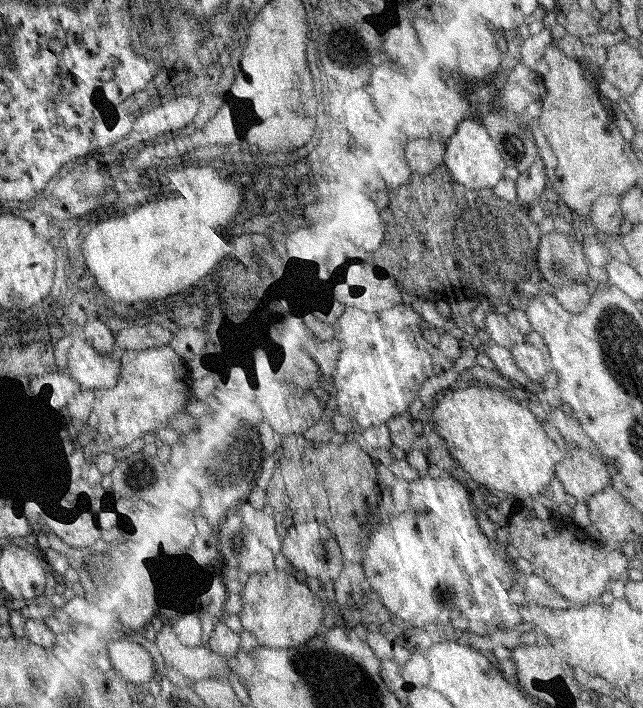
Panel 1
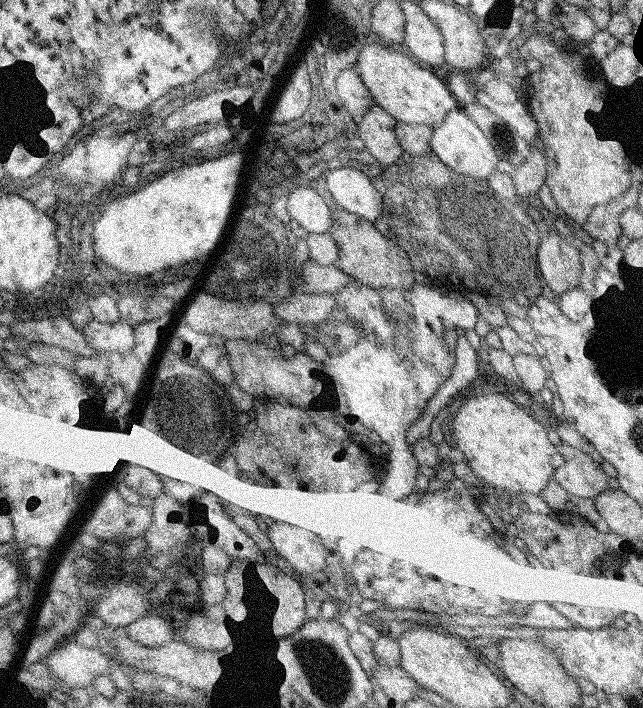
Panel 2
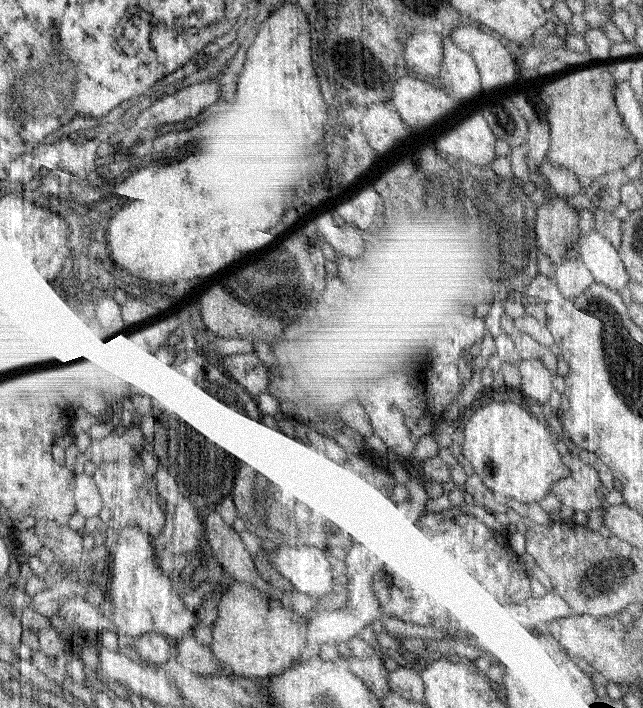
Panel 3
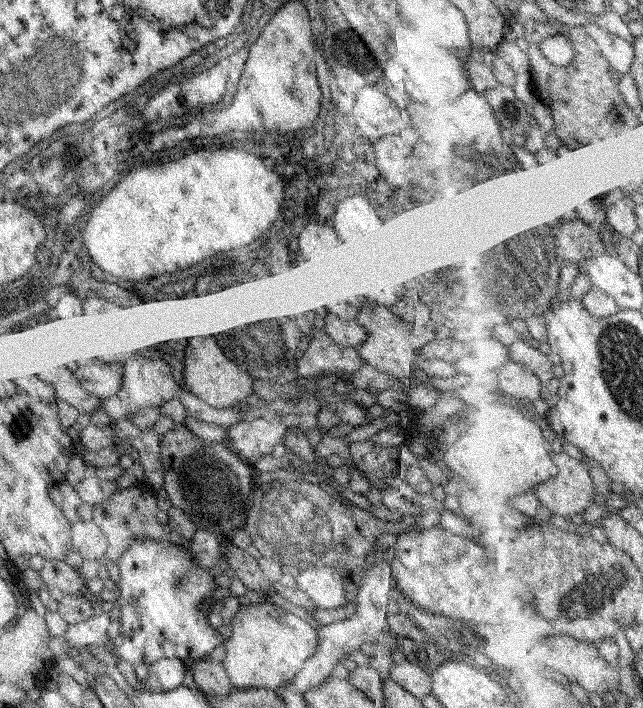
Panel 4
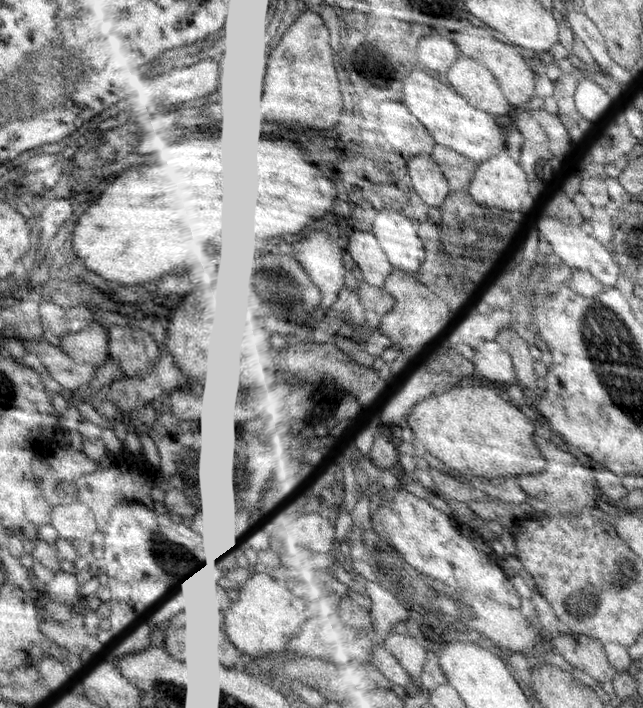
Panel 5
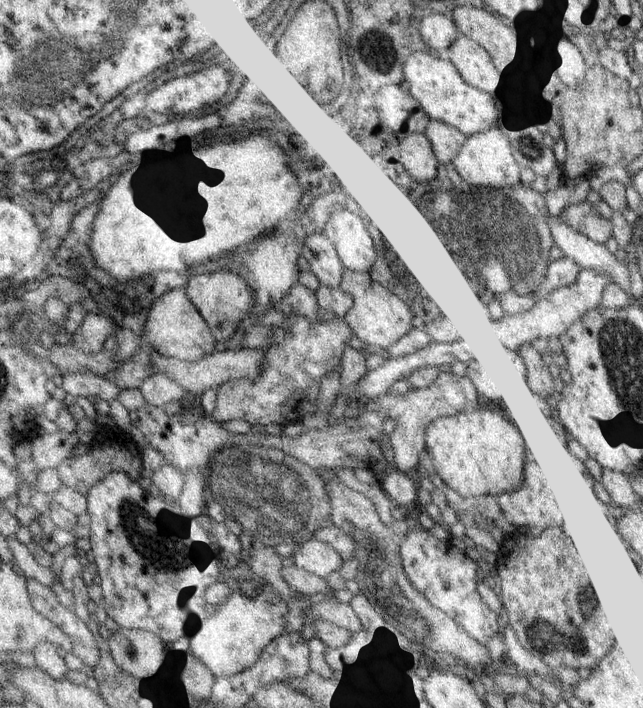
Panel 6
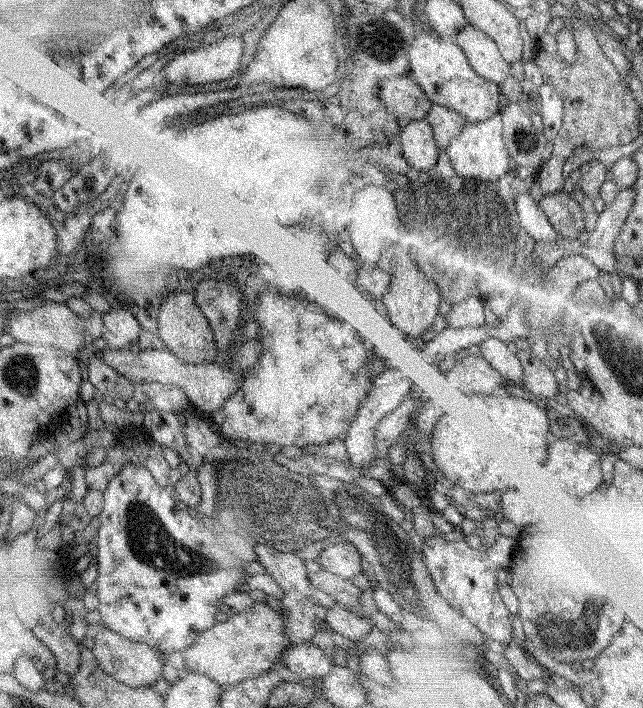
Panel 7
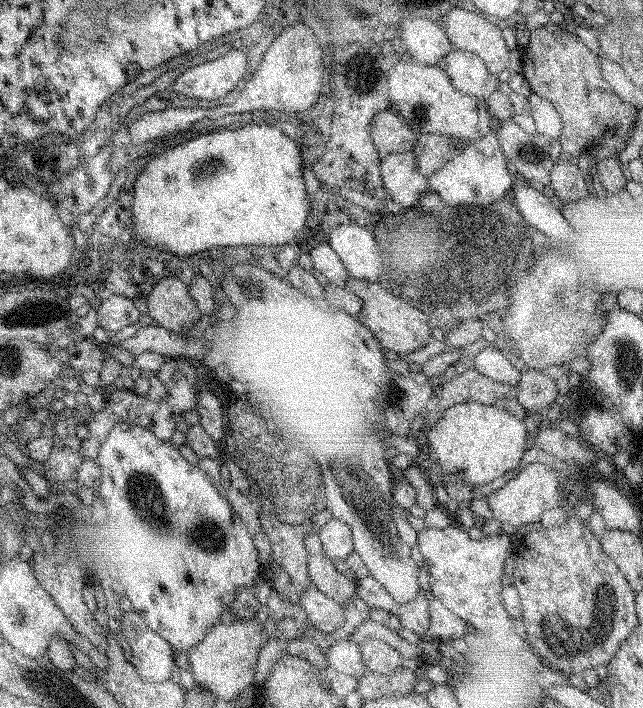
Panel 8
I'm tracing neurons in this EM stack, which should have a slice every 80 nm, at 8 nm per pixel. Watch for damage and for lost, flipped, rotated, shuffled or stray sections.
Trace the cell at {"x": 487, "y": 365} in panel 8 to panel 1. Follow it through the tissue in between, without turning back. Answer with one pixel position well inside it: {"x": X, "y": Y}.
{"x": 533, "y": 362}

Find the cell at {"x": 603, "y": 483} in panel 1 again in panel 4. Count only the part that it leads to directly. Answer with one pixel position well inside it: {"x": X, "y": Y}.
{"x": 571, "y": 491}

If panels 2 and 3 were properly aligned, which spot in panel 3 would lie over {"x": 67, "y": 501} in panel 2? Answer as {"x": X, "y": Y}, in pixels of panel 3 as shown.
{"x": 55, "y": 471}

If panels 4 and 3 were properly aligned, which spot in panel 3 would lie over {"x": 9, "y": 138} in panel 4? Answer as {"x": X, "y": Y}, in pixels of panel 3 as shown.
{"x": 12, "y": 137}

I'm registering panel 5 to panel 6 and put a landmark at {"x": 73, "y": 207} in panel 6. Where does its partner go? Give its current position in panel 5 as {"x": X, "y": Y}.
{"x": 69, "y": 205}

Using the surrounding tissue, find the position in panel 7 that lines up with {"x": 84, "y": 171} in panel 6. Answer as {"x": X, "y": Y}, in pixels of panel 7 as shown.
{"x": 97, "y": 170}

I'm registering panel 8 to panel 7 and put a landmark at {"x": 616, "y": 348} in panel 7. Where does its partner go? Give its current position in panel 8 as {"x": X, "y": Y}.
{"x": 627, "y": 356}

